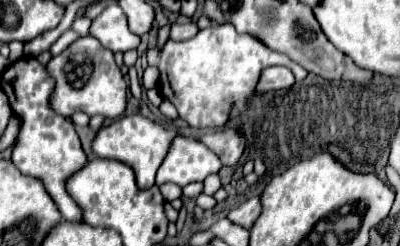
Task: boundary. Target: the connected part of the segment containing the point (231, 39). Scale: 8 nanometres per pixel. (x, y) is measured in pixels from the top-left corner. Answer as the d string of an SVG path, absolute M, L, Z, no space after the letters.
M213 24L185 42L167 40L161 50L157 46L149 48L147 60L149 66L159 68L159 92L177 108L179 118L193 128L209 130L221 130L227 126L229 104L241 96L249 96L263 68L279 64L291 68L297 80L307 76L305 68L289 60L289 56L273 52L251 34L239 34L233 24Z

